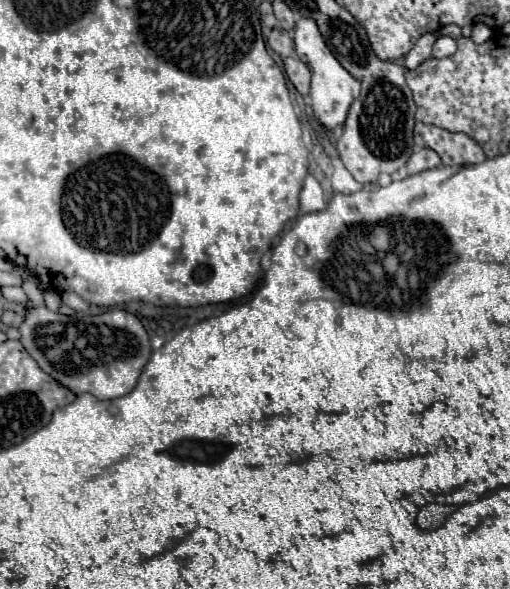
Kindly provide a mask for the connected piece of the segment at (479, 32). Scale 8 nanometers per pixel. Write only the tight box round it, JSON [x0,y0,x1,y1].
[471,23,493,43]

